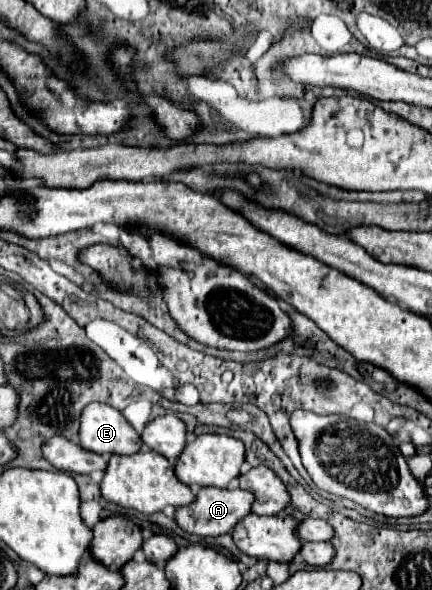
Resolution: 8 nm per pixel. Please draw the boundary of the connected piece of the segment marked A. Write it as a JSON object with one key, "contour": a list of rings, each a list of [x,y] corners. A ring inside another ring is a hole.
{"contour":[[[201,488],[197,492],[197,502],[193,506],[185,506],[185,510],[177,510],[177,524],[197,536],[221,536],[229,534],[247,514],[251,514],[253,494],[249,490],[221,490],[221,488]]]}

